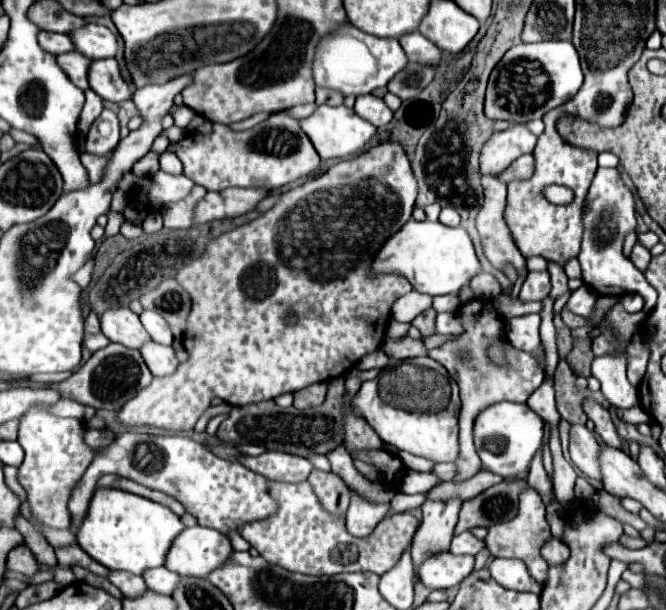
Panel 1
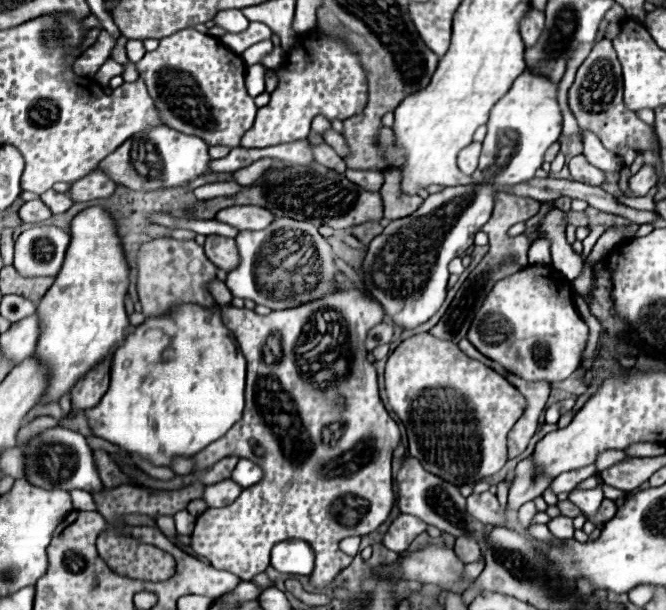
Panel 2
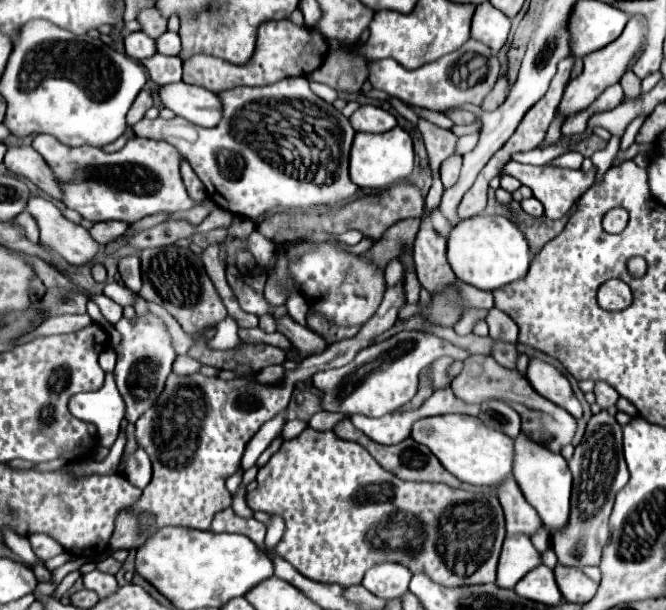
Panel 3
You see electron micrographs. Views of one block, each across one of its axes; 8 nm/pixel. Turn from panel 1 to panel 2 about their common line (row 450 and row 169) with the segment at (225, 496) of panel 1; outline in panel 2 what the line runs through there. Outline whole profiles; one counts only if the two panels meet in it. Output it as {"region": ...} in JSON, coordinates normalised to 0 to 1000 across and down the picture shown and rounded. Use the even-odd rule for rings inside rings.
{"region":[[[234,207],[222,216],[201,220],[198,230],[189,230],[177,246],[171,246],[147,269],[147,279],[189,308],[231,315],[279,305],[285,295],[315,282],[315,262],[318,259],[312,252],[312,236],[306,230],[297,230],[297,223],[279,223],[273,216],[261,216],[261,210]]]}

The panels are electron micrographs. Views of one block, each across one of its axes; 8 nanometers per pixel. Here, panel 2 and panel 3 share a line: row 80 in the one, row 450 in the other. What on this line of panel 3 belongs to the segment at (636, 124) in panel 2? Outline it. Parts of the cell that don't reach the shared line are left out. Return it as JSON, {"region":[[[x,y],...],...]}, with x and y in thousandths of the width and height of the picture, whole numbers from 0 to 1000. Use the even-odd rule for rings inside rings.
{"region":[[[910,672],[892,679],[883,695],[874,725],[862,734],[853,754],[859,774],[859,820],[856,820],[856,852],[844,869],[829,869],[829,902],[838,921],[847,928],[898,928],[904,918],[904,898],[913,892],[916,866],[913,849],[922,830],[925,807],[943,790],[943,767],[934,744],[934,698]]]}

